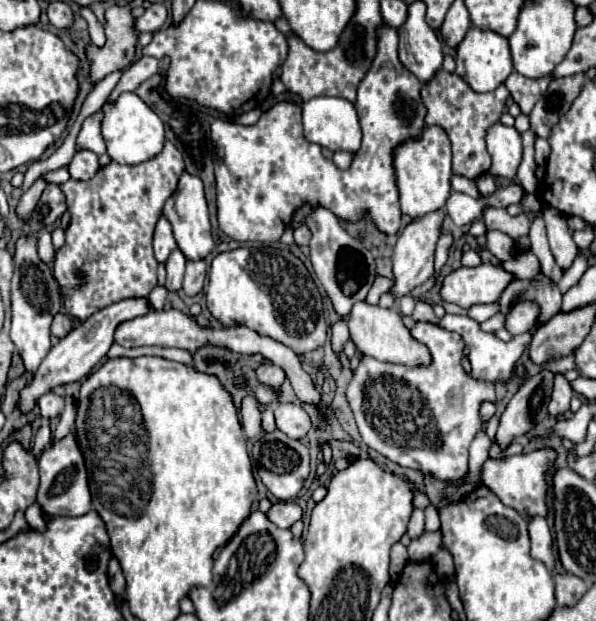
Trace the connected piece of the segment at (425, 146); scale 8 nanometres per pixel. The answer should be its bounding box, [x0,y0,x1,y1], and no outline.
[394,126,452,218]

